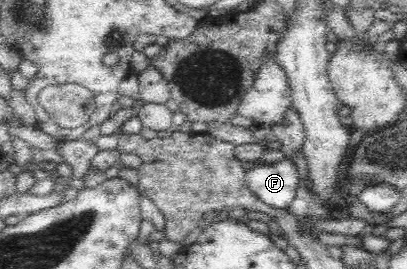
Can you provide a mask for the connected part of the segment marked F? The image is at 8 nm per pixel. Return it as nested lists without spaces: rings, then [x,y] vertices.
[[[290,160],[264,163],[249,169],[245,174],[245,185],[264,204],[273,209],[286,209],[294,200],[299,174]]]

